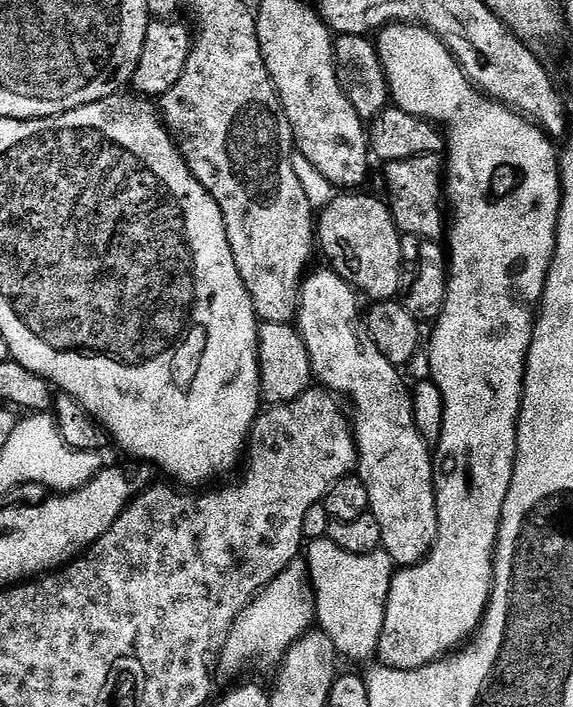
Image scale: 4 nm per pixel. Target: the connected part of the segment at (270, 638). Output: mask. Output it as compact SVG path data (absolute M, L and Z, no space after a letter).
M297 558L240 611L232 633L224 643L224 651L220 654L219 671L240 672L247 664L283 658L288 653L288 648L294 646L294 642L298 642L298 638L315 624L316 595L313 594L312 582L308 579L307 563Z

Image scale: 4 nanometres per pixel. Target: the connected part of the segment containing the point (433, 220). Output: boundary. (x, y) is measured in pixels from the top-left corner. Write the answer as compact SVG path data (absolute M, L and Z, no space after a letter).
M426 154L384 164L384 184L388 187L387 203L401 233L443 241L446 236L446 176L437 154Z

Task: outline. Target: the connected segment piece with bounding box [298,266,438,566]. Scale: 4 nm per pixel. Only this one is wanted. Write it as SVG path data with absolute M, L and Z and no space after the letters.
M324 266L321 272L313 271L305 279L300 289L300 307L298 309L298 327L300 336L306 342L310 354L313 377L327 391L352 403L356 411L354 416L354 435L356 438L356 459L358 474L366 482L370 494L370 514L378 518L382 526L380 547L390 554L393 565L411 566L419 564L434 546L438 534L438 510L436 509L436 483L432 477L434 456L430 451L429 441L415 428L412 393L409 385L404 385L400 377L401 369L391 364L378 350L378 346L368 335L362 323L362 308L356 305L358 293L333 272L331 267Z

